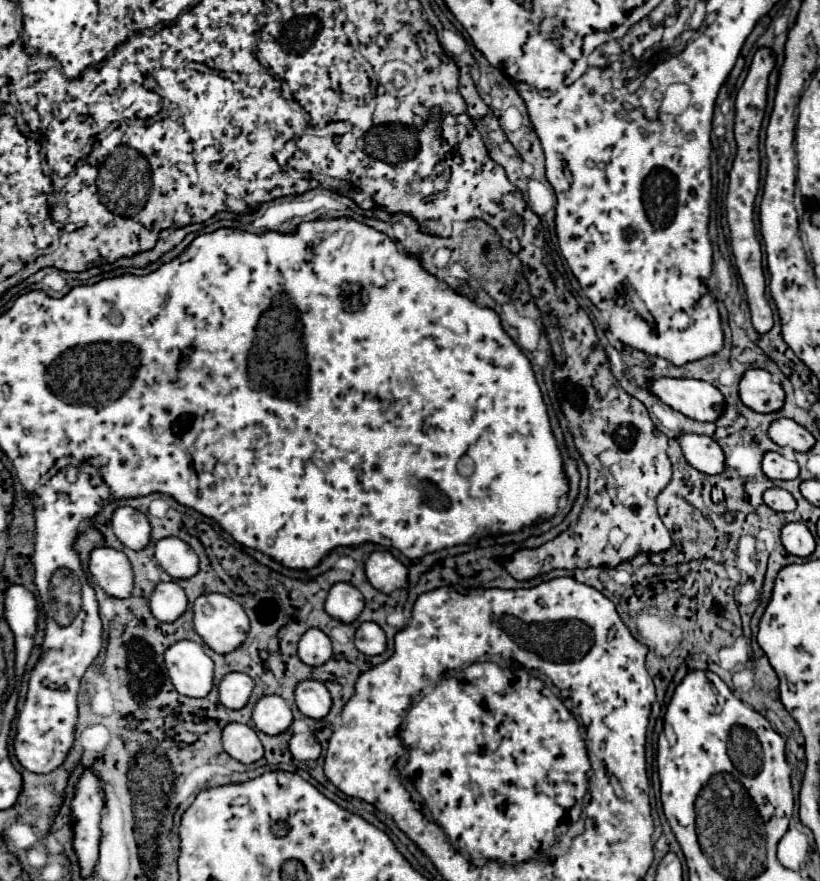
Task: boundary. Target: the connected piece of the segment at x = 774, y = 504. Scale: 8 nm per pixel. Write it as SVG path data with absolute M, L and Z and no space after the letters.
M770 488L768 492L764 492L764 502L776 512L792 512L792 510L796 510L794 496L790 492L782 490L782 488Z

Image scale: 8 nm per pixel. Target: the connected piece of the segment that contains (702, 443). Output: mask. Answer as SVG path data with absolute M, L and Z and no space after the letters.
M682 434L680 446L684 458L704 474L720 474L724 470L724 452L716 440L698 434Z

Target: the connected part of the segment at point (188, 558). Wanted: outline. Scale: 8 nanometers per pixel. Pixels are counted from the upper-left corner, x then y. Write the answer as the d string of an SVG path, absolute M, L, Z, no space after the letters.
M164 538L156 544L156 562L174 578L184 580L198 574L196 552L180 538Z

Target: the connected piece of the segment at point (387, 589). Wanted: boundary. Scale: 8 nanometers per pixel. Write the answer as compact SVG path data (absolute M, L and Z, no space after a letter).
M386 550L372 552L368 556L366 574L370 584L384 594L392 594L394 590L404 588L408 582L408 568Z

